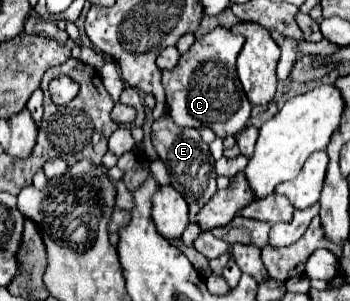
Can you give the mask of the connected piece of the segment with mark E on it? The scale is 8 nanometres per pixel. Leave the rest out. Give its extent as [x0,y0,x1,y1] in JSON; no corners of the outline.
[152,116,216,248]

